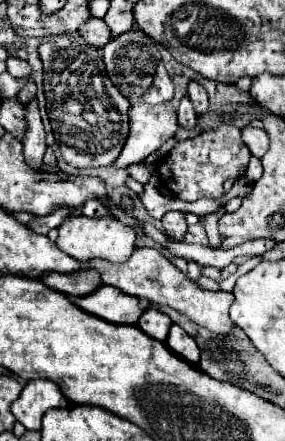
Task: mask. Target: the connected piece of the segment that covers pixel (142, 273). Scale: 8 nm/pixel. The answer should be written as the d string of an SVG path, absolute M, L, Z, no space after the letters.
M138 248L130 256L130 260L116 264L116 262L106 262L106 260L94 260L88 264L90 268L98 270L102 276L102 282L108 286L114 286L126 294L138 296L142 300L148 300L150 304L158 306L170 306L182 314L186 314L190 320L194 320L198 326L218 332L218 334L232 334L234 324L228 318L228 310L234 302L232 292L224 290L204 290L196 286L196 282L188 280L184 272L180 272L160 250L154 248Z

